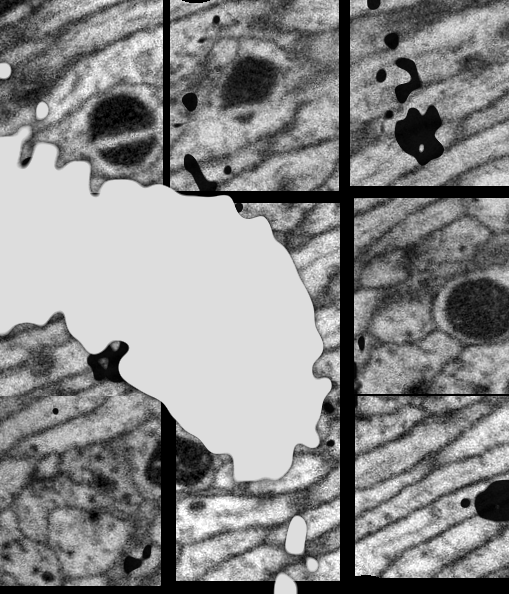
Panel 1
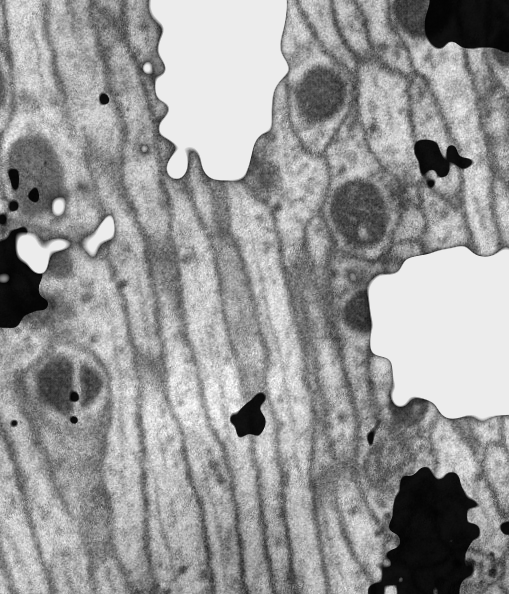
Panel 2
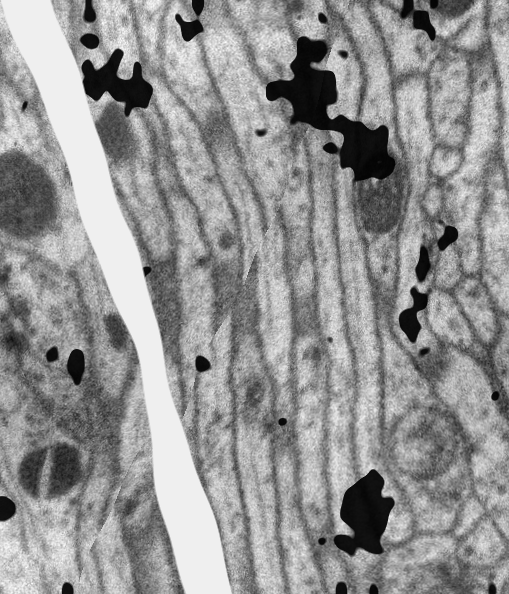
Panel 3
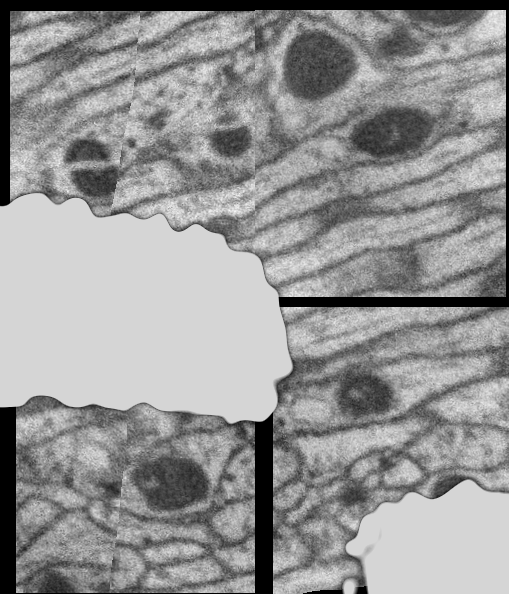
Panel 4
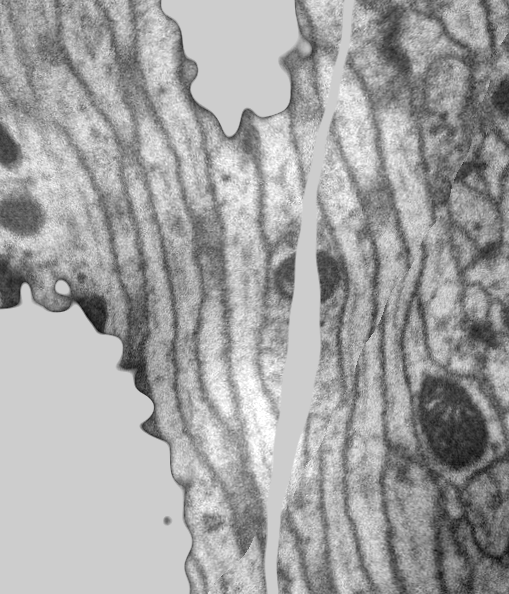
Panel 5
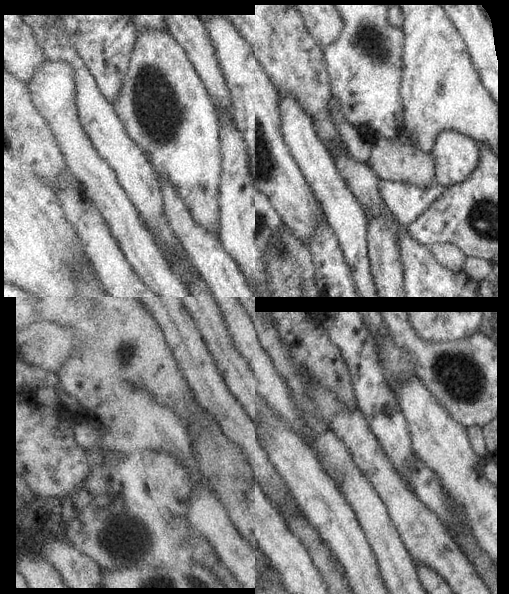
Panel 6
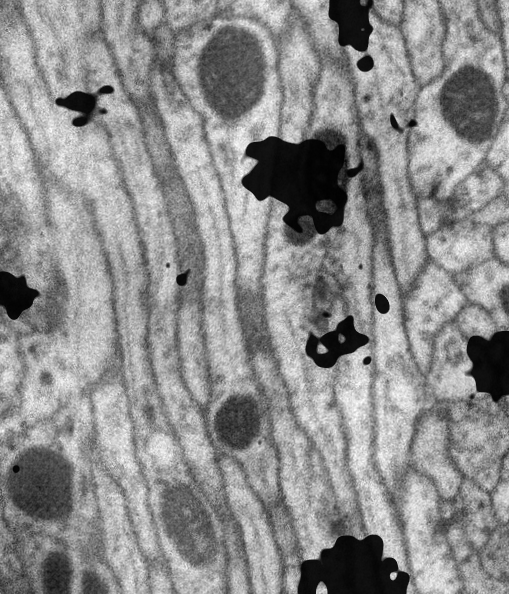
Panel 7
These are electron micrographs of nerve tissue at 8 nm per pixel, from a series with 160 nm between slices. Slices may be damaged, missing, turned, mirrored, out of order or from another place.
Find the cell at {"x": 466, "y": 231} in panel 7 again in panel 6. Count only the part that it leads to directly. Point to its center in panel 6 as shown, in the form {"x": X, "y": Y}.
{"x": 408, "y": 203}

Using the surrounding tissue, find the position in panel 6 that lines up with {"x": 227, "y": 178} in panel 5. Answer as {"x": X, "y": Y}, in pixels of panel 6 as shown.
{"x": 198, "y": 189}

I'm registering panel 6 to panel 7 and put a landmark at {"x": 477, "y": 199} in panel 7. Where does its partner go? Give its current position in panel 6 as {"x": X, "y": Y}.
{"x": 426, "y": 138}

